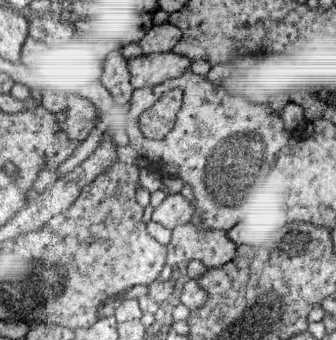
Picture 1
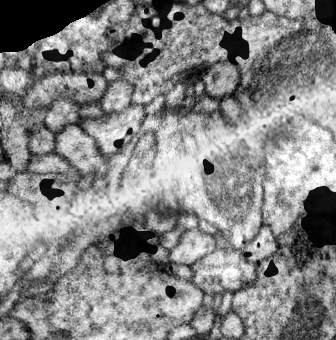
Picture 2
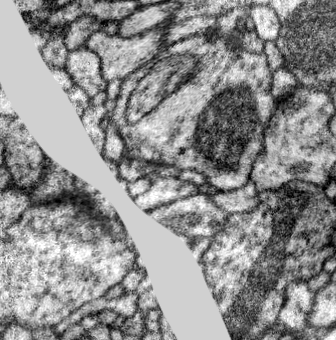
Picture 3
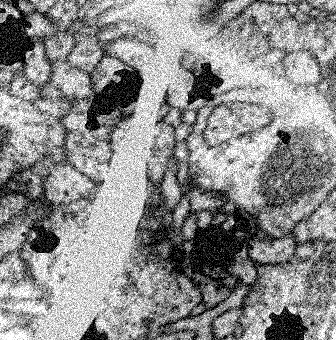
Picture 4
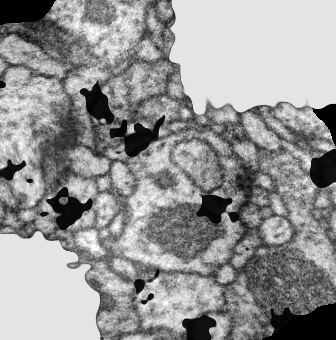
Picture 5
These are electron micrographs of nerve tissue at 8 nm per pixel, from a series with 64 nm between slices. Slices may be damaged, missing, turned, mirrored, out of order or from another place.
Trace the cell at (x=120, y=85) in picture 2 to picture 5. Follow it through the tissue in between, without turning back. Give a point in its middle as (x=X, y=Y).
(x=255, y=129)

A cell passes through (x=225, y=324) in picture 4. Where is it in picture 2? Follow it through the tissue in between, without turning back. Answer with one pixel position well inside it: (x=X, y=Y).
(x=232, y=327)

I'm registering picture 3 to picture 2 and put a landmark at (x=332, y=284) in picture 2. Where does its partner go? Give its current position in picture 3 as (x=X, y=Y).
(x=303, y=247)

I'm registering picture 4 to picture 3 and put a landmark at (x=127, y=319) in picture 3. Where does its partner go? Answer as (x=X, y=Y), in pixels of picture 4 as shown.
(x=204, y=339)

